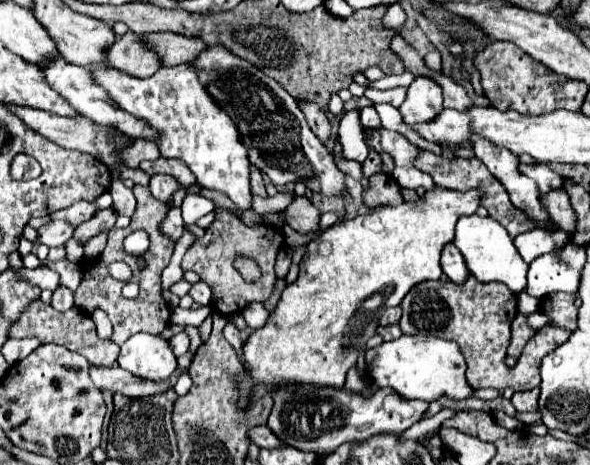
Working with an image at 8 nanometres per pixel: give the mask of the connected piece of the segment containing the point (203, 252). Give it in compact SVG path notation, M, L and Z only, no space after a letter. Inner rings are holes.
M216 208L216 218L214 222L206 228L206 234L196 240L190 250L186 252L182 260L182 270L192 270L196 272L202 282L206 282L212 290L212 308L216 308L222 314L234 314L246 308L250 302L264 302L274 288L274 260L284 244L282 232L278 232L272 226L262 226L262 228L248 228L240 218L236 218L234 212L226 208ZM238 256L252 258L260 270L262 278L258 282L244 282L240 272L234 268L234 262Z

